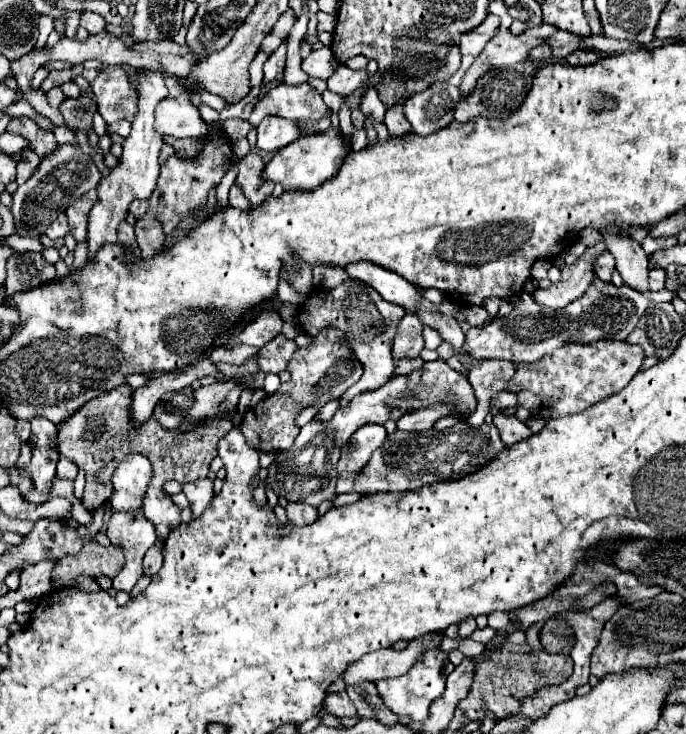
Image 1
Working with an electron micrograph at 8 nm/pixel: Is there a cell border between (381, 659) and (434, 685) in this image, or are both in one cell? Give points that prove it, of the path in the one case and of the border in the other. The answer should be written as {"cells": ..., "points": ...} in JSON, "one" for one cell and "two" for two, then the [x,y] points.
{"cells":"two","points":[[374,683],[378,680],[402,676],[402,674],[405,674],[412,668],[423,649],[440,645]]}

